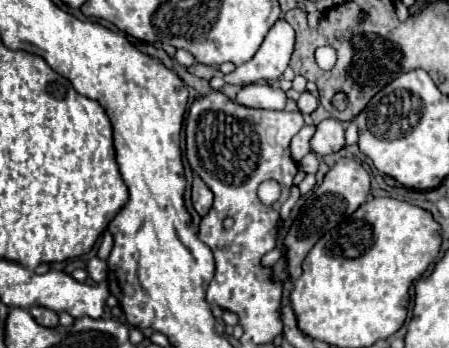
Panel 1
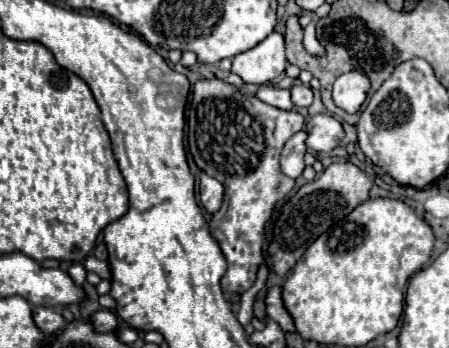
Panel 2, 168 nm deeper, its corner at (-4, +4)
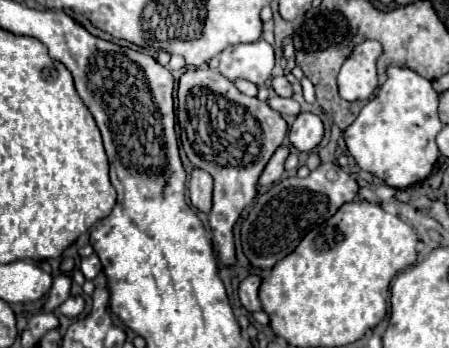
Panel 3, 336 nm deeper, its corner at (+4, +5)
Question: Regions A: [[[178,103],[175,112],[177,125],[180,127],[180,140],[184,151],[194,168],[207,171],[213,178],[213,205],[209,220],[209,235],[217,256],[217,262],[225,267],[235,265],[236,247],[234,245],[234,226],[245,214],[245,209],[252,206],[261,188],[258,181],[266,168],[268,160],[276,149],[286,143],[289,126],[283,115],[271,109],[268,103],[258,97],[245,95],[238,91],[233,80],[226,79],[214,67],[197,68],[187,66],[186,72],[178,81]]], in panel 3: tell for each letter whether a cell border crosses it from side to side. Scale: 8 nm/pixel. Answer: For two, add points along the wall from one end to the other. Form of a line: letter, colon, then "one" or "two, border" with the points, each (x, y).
A: one

